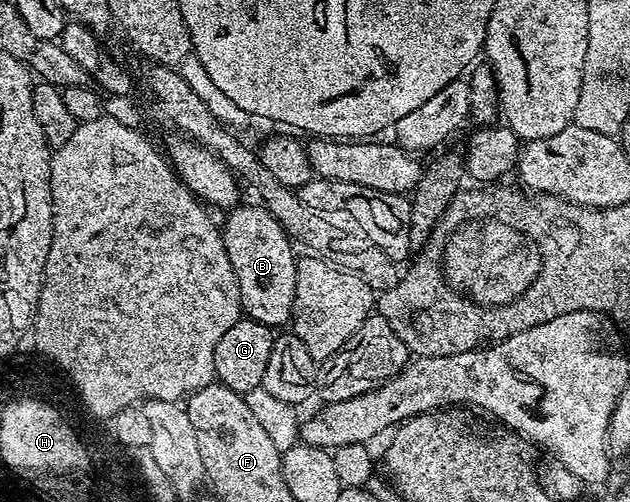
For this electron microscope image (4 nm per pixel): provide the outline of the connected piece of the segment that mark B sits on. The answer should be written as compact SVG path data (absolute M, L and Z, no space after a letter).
M262 204L240 205L232 209L227 218L227 230L222 231L223 243L233 264L235 284L239 288L242 313L262 326L286 327L291 320L291 309L297 288L296 247L288 238L283 225Z

